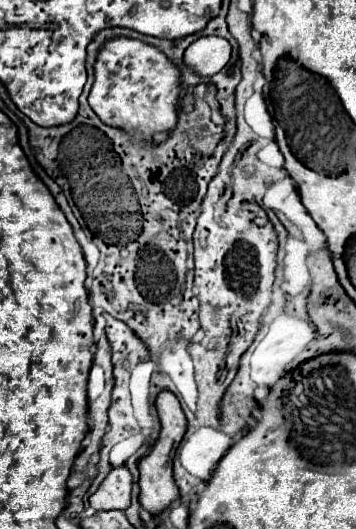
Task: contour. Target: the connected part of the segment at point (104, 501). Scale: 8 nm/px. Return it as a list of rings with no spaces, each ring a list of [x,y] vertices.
[[[112,466],[98,490],[88,498],[94,510],[124,510],[130,504],[132,476],[126,466]]]

